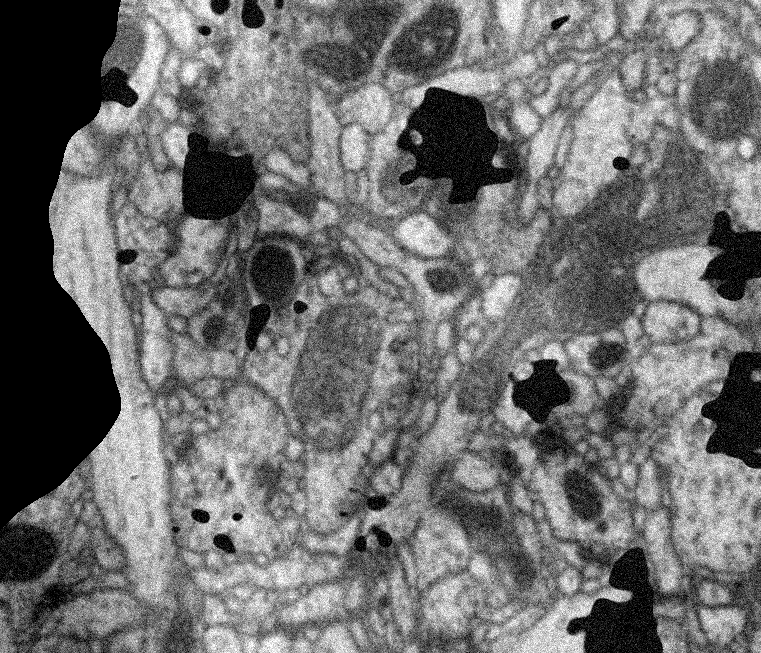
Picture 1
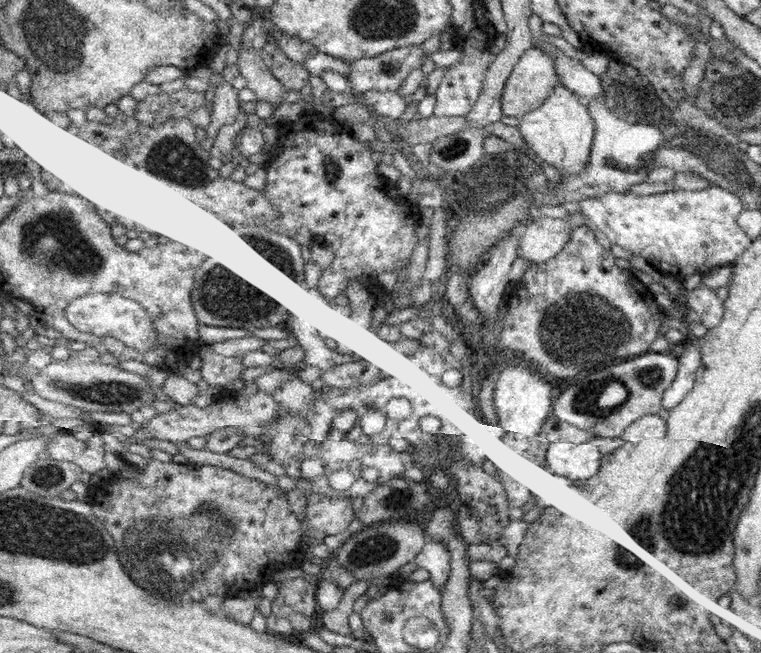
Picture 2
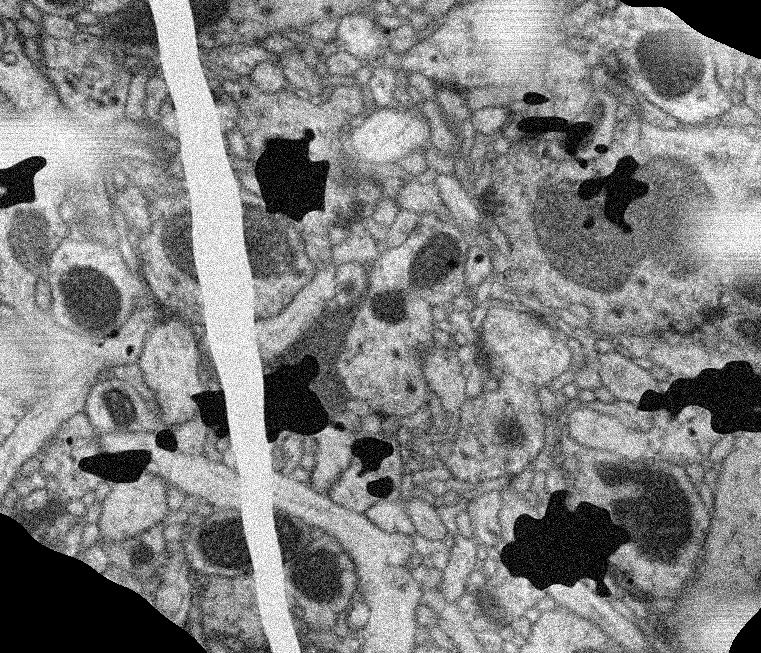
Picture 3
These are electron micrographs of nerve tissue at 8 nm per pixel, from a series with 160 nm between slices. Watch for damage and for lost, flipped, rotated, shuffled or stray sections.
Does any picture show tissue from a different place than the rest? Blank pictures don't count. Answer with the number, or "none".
none

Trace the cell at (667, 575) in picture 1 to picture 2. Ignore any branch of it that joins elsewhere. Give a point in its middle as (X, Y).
(387, 72)

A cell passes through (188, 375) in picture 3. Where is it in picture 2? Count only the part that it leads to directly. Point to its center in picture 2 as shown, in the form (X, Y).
(559, 135)

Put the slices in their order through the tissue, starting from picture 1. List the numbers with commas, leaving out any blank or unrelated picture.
1, 2, 3

